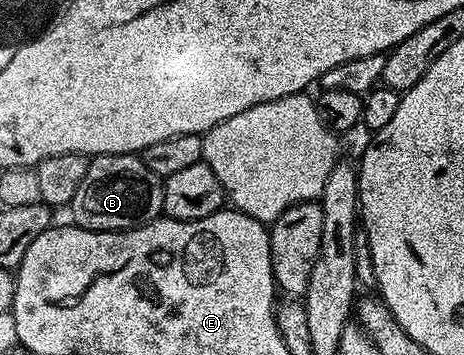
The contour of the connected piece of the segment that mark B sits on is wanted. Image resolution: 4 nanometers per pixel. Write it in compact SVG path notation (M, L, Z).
M139 155L93 156L89 159L86 178L78 186L70 205L71 223L91 232L118 232L149 224L164 211L164 180L144 165Z

